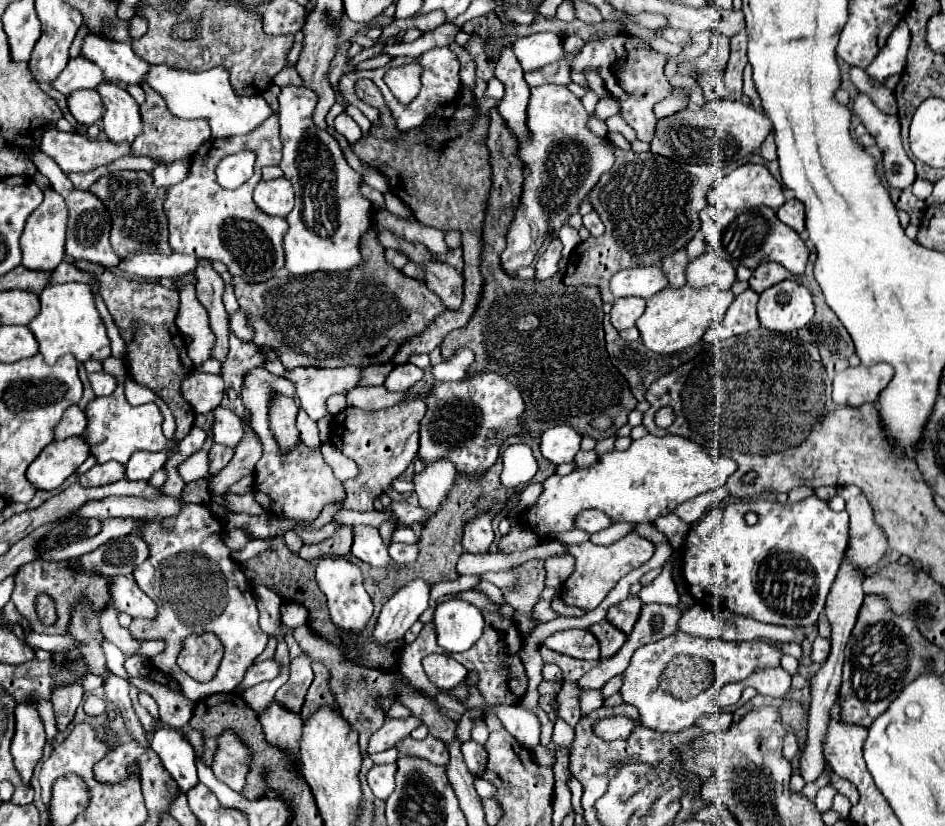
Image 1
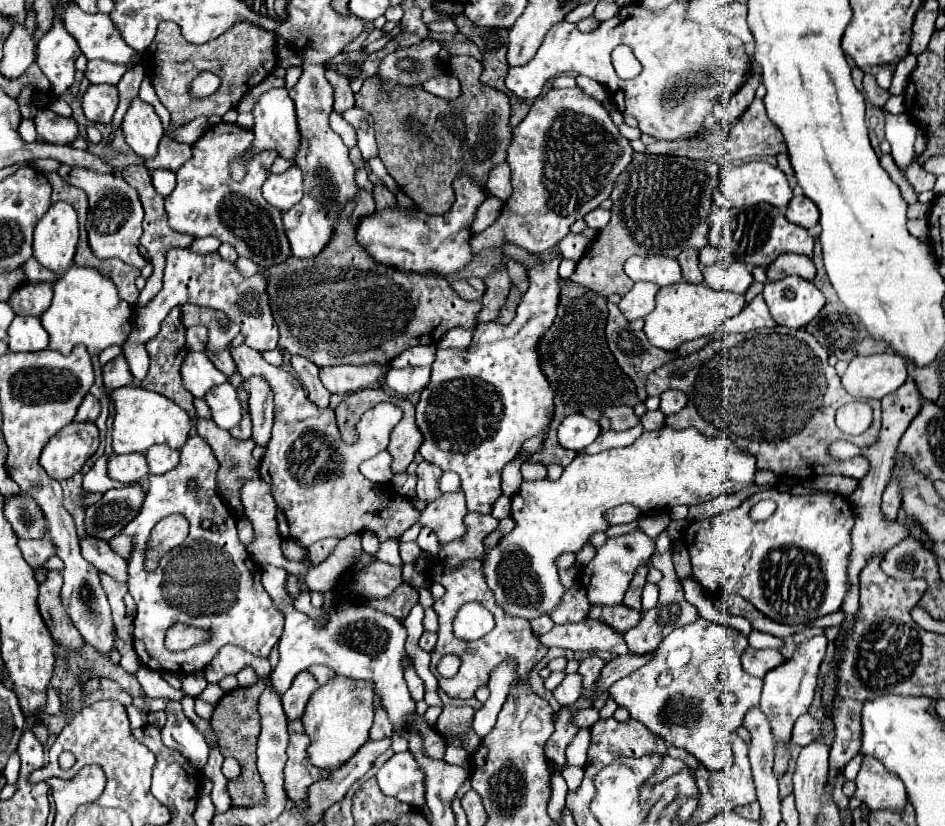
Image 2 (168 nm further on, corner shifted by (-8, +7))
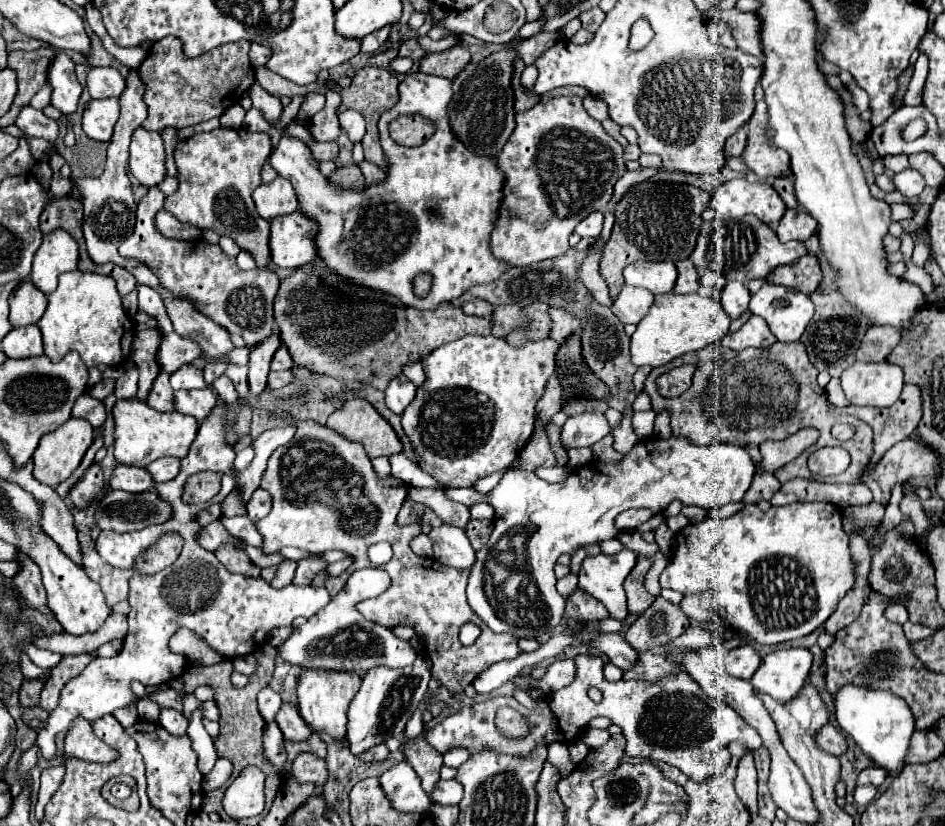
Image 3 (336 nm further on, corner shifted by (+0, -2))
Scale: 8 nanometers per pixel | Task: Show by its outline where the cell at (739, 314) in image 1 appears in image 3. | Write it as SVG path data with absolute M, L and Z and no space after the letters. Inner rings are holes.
M751 316L735 334L727 334L721 344L731 350L745 350L745 348L763 348L775 344L777 338L771 334L767 322L759 316Z

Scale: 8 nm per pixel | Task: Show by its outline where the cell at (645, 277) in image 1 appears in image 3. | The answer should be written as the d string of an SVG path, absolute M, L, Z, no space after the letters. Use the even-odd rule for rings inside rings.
M635 262L623 272L625 284L641 286L653 294L667 294L677 280L677 268L673 262Z

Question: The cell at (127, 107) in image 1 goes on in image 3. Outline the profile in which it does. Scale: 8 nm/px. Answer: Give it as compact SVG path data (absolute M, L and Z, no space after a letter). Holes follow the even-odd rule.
M143 128L135 130L131 140L129 172L145 186L157 186L167 176L165 170L165 146L157 132L147 132Z

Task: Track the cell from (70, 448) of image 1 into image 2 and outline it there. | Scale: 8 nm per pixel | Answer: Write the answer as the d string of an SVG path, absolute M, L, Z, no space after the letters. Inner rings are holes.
M69 423L49 439L41 451L39 465L51 479L63 481L73 477L97 451L99 429L95 423Z

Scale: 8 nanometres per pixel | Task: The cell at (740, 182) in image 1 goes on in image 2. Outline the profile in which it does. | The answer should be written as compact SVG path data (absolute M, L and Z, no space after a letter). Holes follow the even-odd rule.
M747 161L741 165L721 167L719 188L713 193L711 211L715 209L733 209L733 207L753 207L761 201L783 209L791 201L791 187L785 173L779 167L773 167L765 161Z

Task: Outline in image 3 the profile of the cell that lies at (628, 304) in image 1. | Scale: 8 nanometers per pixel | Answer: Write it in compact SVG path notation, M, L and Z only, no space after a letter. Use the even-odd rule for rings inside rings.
M623 286L611 310L623 324L637 324L639 320L645 318L651 304L653 304L653 294L649 290L635 288L635 286Z

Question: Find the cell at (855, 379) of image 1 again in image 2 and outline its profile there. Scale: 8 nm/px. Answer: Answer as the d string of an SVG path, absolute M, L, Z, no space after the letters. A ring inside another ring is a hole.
M889 351L869 357L857 355L841 379L843 387L853 397L883 399L905 383L907 365L903 357Z

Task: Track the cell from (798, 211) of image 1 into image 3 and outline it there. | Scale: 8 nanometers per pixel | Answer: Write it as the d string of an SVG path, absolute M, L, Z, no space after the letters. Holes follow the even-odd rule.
M787 210L777 226L777 236L781 242L789 242L789 240L805 242L815 234L815 230L817 230L817 222L811 214L807 214L805 210Z

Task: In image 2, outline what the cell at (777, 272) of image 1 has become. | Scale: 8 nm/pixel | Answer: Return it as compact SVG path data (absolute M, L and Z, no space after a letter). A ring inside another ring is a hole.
M783 255L777 257L769 267L767 267L767 281L779 281L787 275L797 275L803 279L813 279L815 277L815 267L809 257L799 257L799 255Z

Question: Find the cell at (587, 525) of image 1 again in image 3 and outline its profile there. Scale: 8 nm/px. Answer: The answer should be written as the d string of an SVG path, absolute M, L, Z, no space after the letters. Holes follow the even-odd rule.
M627 510L627 512L621 512L619 518L615 518L615 526L619 530L635 530L637 526L641 526L643 522L647 522L651 518L651 510Z

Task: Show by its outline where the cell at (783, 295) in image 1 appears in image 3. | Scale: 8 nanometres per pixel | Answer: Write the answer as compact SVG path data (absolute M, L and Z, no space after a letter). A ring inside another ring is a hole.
M765 282L749 304L751 314L761 316L779 342L795 342L813 318L813 302L807 294Z

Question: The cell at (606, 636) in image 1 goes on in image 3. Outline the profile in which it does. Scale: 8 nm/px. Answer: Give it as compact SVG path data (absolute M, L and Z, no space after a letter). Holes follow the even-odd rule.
M577 588L567 598L567 618L571 618L573 622L599 624L603 618L607 618L607 610L599 600L591 598L589 594L583 594L583 590Z

